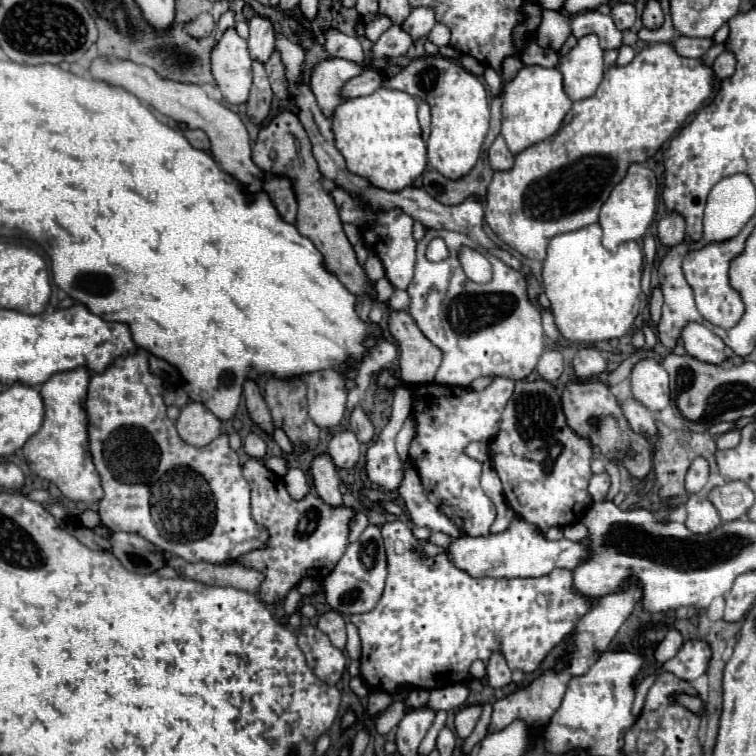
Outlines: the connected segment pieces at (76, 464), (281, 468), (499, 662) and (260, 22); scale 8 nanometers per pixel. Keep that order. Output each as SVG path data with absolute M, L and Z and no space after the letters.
M86 367L52 375L40 387L42 401L46 403L44 423L40 431L32 435L22 447L30 469L38 477L52 481L70 501L82 501L82 503L94 503L100 501L102 497L100 479L88 451L88 431L86 431L88 419L84 411L88 381L90 381L90 371Z
M268 457L268 459L264 461L264 465L266 465L270 471L274 471L276 475L280 475L280 477L284 477L286 471L288 471L288 463L286 463L284 457Z
M494 653L490 657L486 671L488 671L486 677L488 677L490 687L506 687L512 683L512 671L508 669L508 665L500 653Z
M254 15L250 19L250 37L248 37L248 51L252 61L268 63L270 55L274 53L274 27L268 19Z

